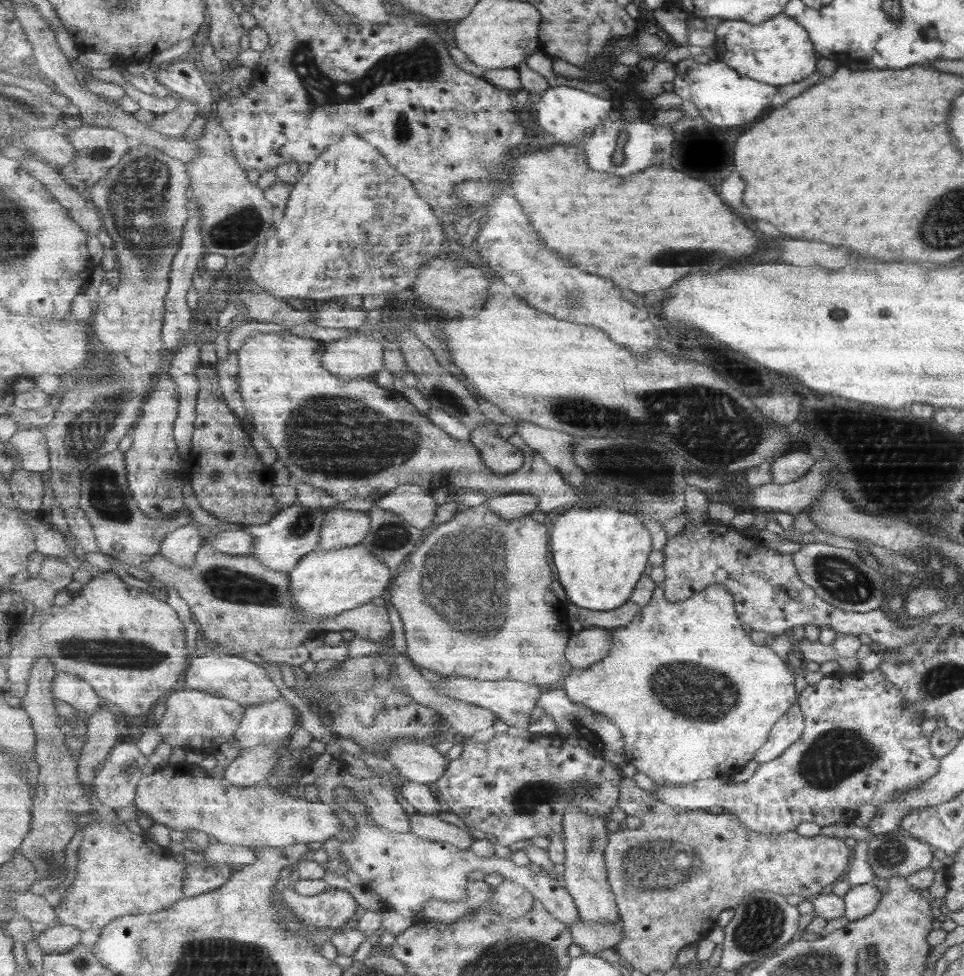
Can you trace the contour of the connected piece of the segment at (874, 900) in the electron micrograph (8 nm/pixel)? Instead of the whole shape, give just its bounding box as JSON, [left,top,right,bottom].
[843,883,882,921]

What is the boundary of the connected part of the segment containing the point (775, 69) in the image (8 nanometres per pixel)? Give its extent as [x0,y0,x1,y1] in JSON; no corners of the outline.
[713,12,818,86]

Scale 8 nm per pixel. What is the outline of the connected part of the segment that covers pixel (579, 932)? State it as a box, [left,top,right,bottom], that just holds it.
[569,921,625,954]

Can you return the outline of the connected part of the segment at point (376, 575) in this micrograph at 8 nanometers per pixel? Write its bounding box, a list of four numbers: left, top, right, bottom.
[290,544,396,623]

